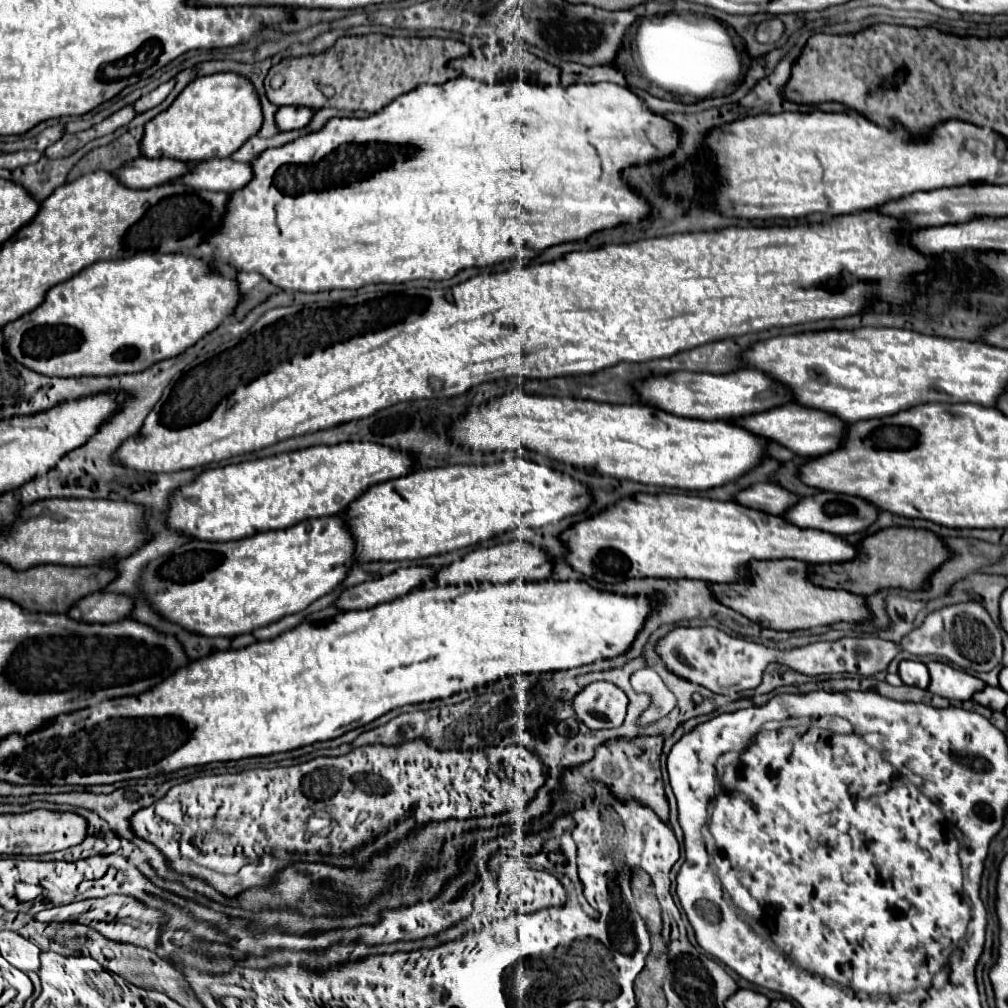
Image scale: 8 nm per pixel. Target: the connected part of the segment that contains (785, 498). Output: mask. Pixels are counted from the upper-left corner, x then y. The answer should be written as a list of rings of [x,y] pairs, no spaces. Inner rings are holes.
[[[753,484],[751,488],[743,490],[735,498],[743,506],[751,506],[755,510],[763,510],[769,514],[785,514],[793,504],[797,504],[801,498],[779,484]]]

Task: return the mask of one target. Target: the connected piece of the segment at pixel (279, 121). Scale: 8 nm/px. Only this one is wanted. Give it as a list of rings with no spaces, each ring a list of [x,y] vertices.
[[[281,106],[275,114],[275,124],[279,130],[295,130],[303,128],[313,116],[311,108],[295,108],[295,106]]]

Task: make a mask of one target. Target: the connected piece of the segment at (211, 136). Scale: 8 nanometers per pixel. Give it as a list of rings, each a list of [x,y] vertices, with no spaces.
[[[231,72],[201,76],[187,84],[165,112],[145,124],[139,148],[145,158],[173,158],[189,164],[211,158],[227,158],[239,150],[247,138],[257,134],[261,122],[261,104],[247,78]]]

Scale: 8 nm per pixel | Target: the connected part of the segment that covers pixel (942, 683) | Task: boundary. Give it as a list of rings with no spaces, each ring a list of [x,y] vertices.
[[[929,662],[927,668],[931,674],[929,690],[949,700],[971,700],[973,694],[977,694],[987,686],[983,680],[967,672],[959,672],[943,662]]]

